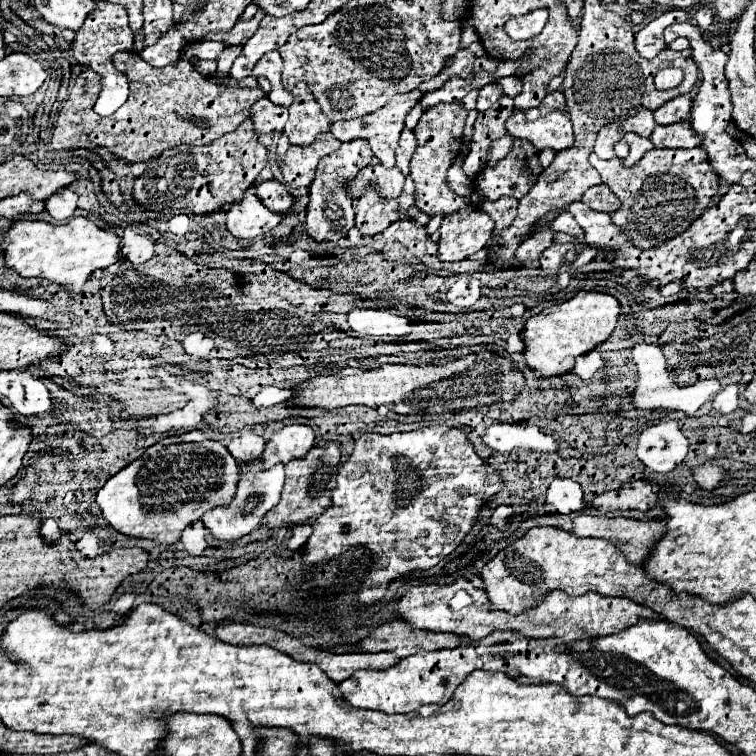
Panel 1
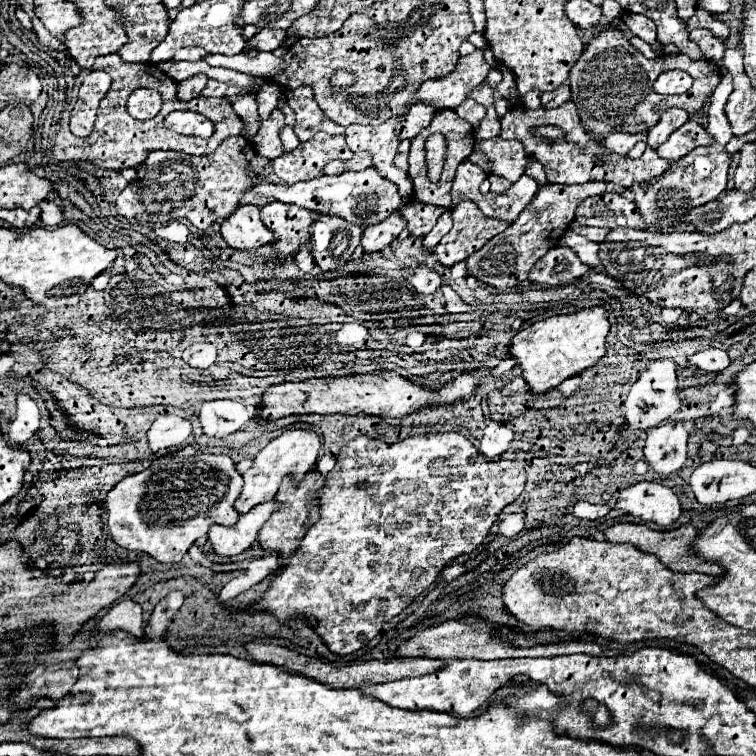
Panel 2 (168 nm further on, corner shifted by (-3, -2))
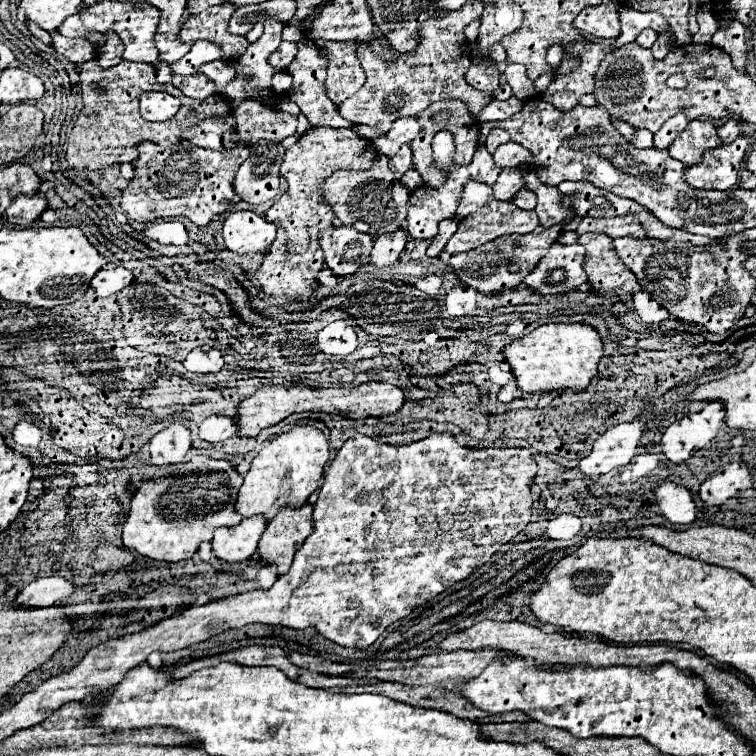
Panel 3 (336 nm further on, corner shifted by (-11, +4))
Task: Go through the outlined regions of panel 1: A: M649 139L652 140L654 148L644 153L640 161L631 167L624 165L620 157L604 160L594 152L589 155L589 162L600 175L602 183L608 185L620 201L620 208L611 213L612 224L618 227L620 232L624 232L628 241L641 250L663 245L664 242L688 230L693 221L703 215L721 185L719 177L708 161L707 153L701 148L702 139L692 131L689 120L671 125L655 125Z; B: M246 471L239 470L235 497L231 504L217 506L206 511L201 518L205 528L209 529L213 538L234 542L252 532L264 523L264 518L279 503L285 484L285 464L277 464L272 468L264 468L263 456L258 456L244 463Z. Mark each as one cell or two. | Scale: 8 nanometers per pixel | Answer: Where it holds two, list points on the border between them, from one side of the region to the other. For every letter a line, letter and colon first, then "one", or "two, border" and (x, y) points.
A: two, border (700, 146), (697, 145), (684, 149), (654, 148)
B: one

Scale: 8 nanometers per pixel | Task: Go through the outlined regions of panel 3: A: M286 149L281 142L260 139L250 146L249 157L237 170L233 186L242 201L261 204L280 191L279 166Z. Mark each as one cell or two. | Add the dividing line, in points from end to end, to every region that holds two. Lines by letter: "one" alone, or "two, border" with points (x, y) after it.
A: one

